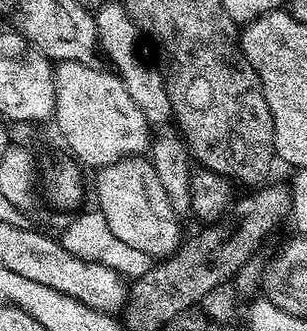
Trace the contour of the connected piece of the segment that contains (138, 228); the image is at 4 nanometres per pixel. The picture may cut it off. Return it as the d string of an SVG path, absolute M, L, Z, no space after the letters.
M130 155L109 163L107 167L97 168L95 175L98 175L94 179L94 195L98 198L96 207L102 211L114 236L153 257L169 257L179 250L183 238L178 228L180 215L172 209L168 193L164 193L160 177L156 177L156 169L149 158Z

